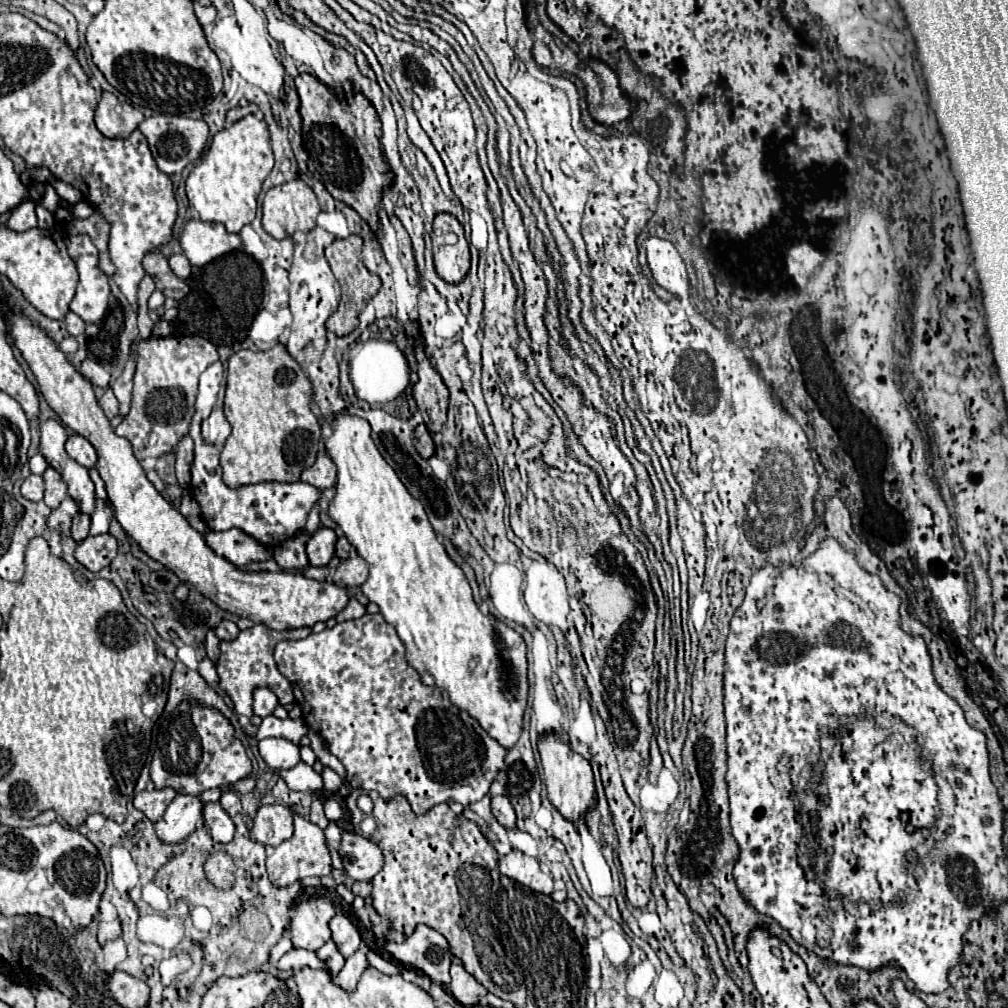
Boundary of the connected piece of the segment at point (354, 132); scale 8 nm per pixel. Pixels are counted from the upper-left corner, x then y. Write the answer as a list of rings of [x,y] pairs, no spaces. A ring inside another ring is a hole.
[[[299,74],[295,78],[295,86],[297,86],[299,98],[301,98],[303,146],[309,152],[309,160],[311,160],[315,172],[319,172],[321,182],[325,184],[325,188],[329,190],[329,194],[335,200],[341,200],[347,206],[351,206],[371,226],[371,230],[377,232],[379,202],[381,202],[381,196],[383,196],[383,188],[387,184],[391,184],[391,180],[393,180],[393,172],[385,164],[385,160],[381,156],[381,150],[379,150],[381,122],[379,122],[379,116],[377,116],[375,108],[361,94],[353,94],[347,100],[333,96],[325,84],[321,84],[317,78],[313,78],[309,74]]]

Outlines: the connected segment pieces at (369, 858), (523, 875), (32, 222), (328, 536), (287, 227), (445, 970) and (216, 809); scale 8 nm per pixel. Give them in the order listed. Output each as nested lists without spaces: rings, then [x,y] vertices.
[[[343,832],[339,854],[347,874],[353,880],[373,880],[373,876],[383,868],[381,848],[353,832]]]
[[[511,850],[507,856],[499,860],[499,870],[507,878],[535,890],[541,894],[553,892],[553,880],[549,874],[545,874],[537,862],[537,858],[527,856],[519,850]]]
[[[27,200],[21,206],[17,206],[17,210],[11,214],[7,226],[15,232],[25,232],[29,228],[37,226],[37,216],[35,216],[35,202]]]
[[[319,528],[307,542],[309,566],[327,566],[335,554],[335,532],[331,528]]]
[[[289,180],[275,188],[271,188],[263,198],[263,228],[267,234],[271,234],[275,240],[283,240],[287,236],[293,236],[293,232],[309,232],[315,228],[317,214],[321,212],[319,202],[313,194],[313,190],[303,180]]]
[[[419,924],[403,944],[379,939],[377,943],[387,948],[399,962],[425,972],[435,984],[441,984],[443,988],[449,986],[451,952],[447,940],[437,930]]]
[[[209,802],[203,808],[203,820],[205,826],[209,828],[211,836],[215,842],[231,842],[233,834],[235,834],[235,824],[231,820],[231,816],[221,808],[219,802]]]

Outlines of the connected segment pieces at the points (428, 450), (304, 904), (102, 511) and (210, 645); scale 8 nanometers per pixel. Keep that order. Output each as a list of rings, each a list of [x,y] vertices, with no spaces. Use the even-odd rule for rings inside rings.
[[[419,426],[419,428],[415,430],[415,448],[417,448],[417,452],[419,452],[425,460],[427,460],[429,456],[433,456],[433,452],[435,452],[433,440],[431,440],[431,436],[429,436],[429,432],[427,432],[425,426]]]
[[[310,897],[295,906],[295,914],[289,922],[293,948],[319,950],[329,938],[329,920],[335,916],[333,902],[325,897]]]
[[[97,499],[94,511],[91,514],[90,535],[108,533],[112,515],[110,503],[107,500]]]
[[[209,630],[207,634],[207,642],[205,642],[205,648],[207,648],[207,658],[217,664],[217,658],[219,658],[219,638]]]

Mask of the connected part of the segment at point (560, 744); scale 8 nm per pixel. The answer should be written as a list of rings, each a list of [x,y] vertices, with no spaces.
[[[549,732],[539,736],[539,754],[541,754],[541,762],[543,762],[543,772],[545,772],[545,786],[547,786],[547,796],[551,800],[551,804],[569,820],[577,820],[579,816],[583,816],[595,802],[595,784],[593,784],[593,772],[589,762],[571,750],[571,746],[567,742],[561,740],[559,734]]]

